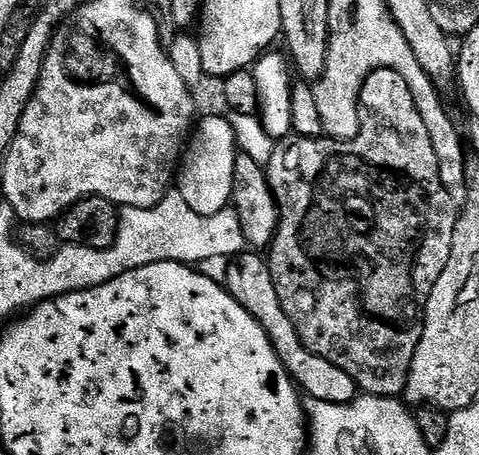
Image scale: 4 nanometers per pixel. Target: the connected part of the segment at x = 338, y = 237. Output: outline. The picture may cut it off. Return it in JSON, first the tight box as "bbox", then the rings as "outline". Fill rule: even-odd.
{"bbox":[267,70,459,398],"outline":[[[394,70],[371,72],[361,89],[361,130],[354,138],[344,142],[324,136],[308,138],[291,133],[274,145],[273,155],[267,163],[267,173],[269,187],[273,190],[281,213],[277,234],[267,251],[267,261],[271,280],[275,280],[275,292],[279,292],[279,300],[287,316],[291,316],[291,324],[295,324],[295,332],[299,332],[305,347],[315,352],[315,356],[323,356],[323,360],[331,360],[335,368],[343,368],[343,372],[347,372],[347,376],[355,380],[358,391],[380,398],[404,395],[411,360],[425,327],[425,305],[439,276],[443,276],[443,268],[447,268],[447,260],[451,260],[451,244],[459,213],[458,203],[453,202],[447,188],[443,188],[443,180],[439,176],[439,160],[435,156],[435,147],[431,145],[431,132],[427,132],[427,124],[423,124],[423,116],[407,80],[403,80],[403,76]]]}

